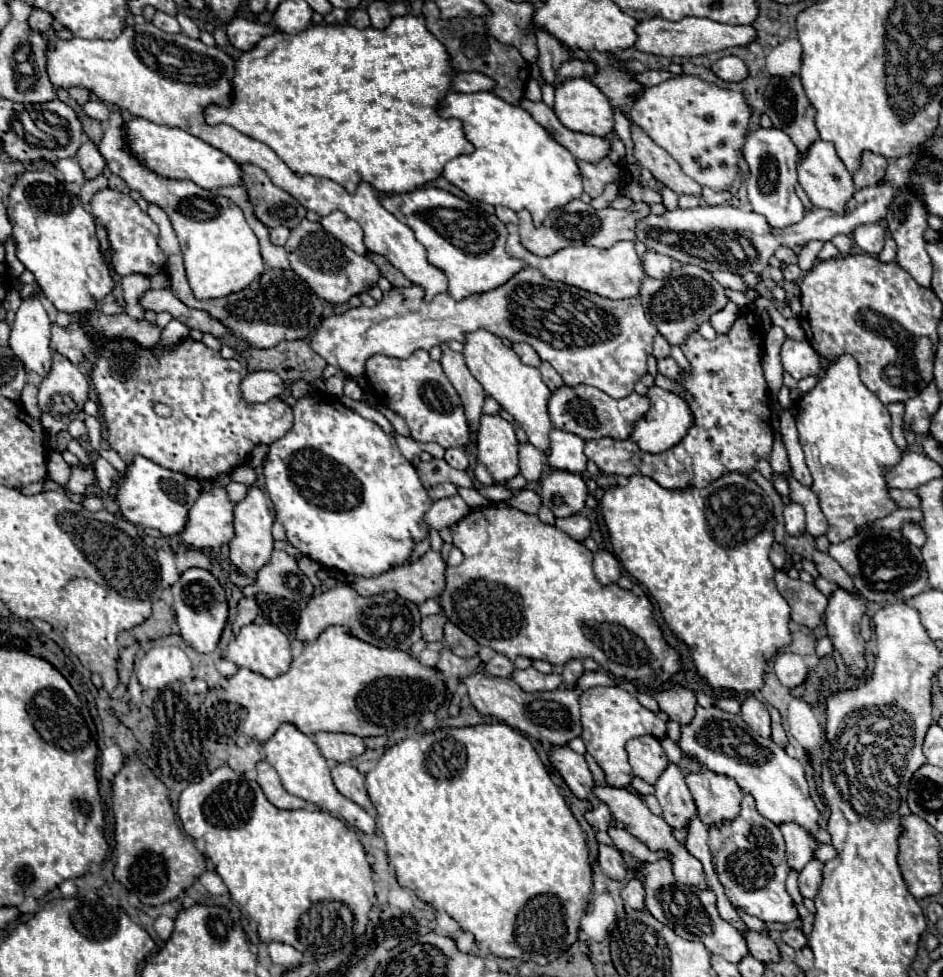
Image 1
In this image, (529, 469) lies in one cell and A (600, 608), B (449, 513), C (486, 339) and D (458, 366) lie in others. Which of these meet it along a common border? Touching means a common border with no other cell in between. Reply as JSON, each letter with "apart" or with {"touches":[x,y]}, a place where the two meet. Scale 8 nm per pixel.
{"A":"apart","B":"apart","C":{"touches":[537,448]},"D":"apart"}

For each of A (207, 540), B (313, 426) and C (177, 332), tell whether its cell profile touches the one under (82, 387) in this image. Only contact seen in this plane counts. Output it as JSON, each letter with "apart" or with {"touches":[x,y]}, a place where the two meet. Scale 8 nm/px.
{"A":"apart","B":"apart","C":"apart"}

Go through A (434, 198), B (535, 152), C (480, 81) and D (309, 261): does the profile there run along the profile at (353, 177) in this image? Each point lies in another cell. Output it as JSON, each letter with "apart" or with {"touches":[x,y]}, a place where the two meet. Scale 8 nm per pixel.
{"A":{"touches":[403,192]},"B":{"touches":[462,130]},"C":{"touches":[451,82]},"D":"apart"}

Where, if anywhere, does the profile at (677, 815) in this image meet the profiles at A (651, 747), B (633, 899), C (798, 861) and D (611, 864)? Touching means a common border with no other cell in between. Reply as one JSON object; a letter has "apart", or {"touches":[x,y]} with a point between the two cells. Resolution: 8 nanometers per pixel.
{"A":{"touches":[662,773]},"B":"apart","C":"apart","D":"apart"}

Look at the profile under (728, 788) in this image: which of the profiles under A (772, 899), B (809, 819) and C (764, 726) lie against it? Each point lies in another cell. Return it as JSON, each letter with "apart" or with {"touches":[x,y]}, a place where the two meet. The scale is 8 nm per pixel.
{"A":{"touches":[733,816]},"B":{"touches":[727,775]},"C":"apart"}

